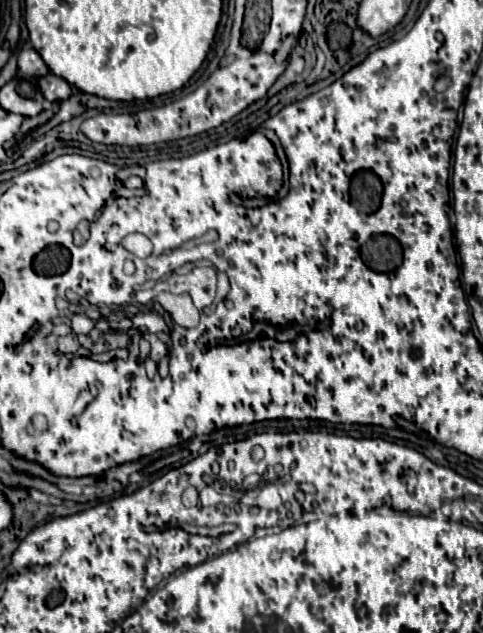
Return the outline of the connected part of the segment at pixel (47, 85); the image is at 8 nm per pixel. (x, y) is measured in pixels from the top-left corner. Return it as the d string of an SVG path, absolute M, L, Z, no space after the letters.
M46 74L44 78L38 80L38 86L40 86L44 98L50 100L50 102L66 100L66 98L72 94L70 84L64 82L64 78L60 78L60 76L56 76L56 74Z

